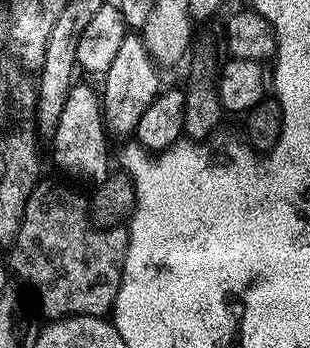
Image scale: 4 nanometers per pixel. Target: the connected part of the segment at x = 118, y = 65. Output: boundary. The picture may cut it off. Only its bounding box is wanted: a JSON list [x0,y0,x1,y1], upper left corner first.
[100,34,160,133]

